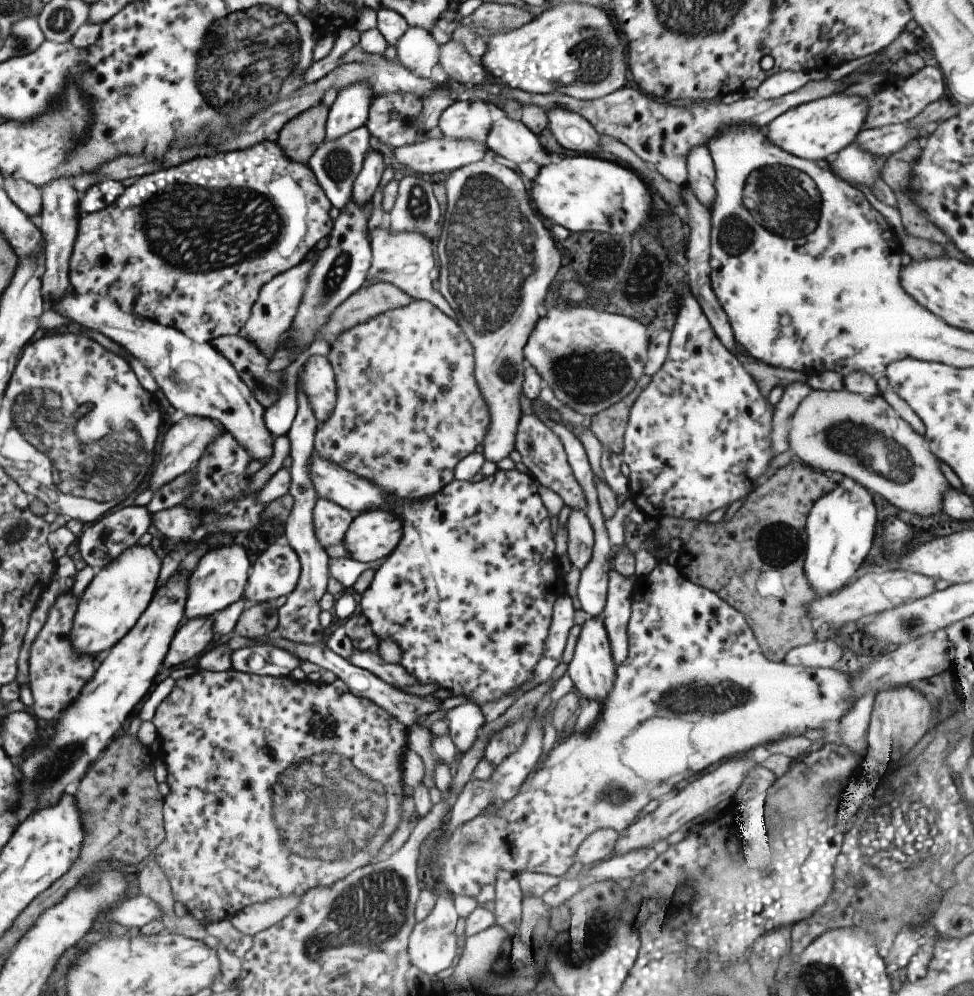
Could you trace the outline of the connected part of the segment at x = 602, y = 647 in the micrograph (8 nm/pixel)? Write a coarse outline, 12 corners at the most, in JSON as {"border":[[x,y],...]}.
{"border":[[602,617],[587,620],[568,676],[574,690],[602,702],[616,667]]}

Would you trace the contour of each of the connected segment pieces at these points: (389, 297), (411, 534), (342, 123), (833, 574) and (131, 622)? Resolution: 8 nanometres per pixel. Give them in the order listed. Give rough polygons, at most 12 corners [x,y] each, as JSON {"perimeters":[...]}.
{"perimeters":[[[393,284],[362,286],[328,316],[316,339],[344,330],[414,298]],[[530,473],[388,506],[402,518],[357,599],[418,684],[479,707],[532,680],[563,593]],[[362,82],[337,92],[325,140],[364,125],[374,97]],[[843,476],[811,505],[804,570],[842,590],[872,548],[872,492]],[[134,544],[97,571],[70,630],[96,657],[138,622],[163,555]]]}

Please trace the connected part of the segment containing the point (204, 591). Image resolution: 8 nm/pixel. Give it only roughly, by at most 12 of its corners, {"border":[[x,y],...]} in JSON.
{"border":[[242,545],[205,549],[190,572],[186,618],[211,617],[243,598]]}

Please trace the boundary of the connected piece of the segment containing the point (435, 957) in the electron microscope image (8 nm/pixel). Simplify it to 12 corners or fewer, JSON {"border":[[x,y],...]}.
{"border":[[440,887],[432,912],[415,923],[411,964],[433,978],[458,959],[459,917]]}

